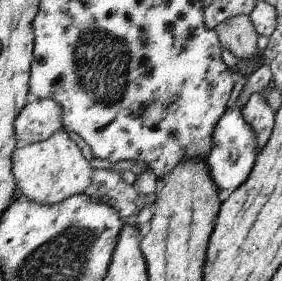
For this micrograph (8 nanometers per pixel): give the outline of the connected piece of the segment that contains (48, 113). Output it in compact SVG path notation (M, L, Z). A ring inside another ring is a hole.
M32 99L23 110L16 124L18 137L21 145L33 145L43 141L48 141L59 131L65 130L64 126L64 108L63 105L55 99Z

